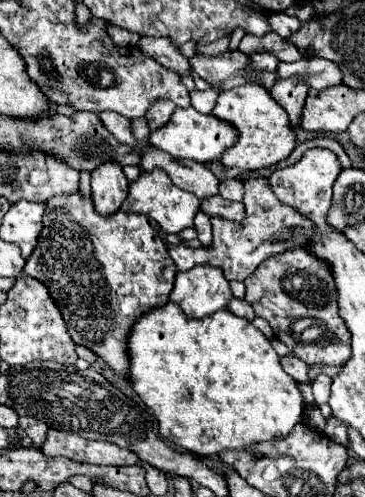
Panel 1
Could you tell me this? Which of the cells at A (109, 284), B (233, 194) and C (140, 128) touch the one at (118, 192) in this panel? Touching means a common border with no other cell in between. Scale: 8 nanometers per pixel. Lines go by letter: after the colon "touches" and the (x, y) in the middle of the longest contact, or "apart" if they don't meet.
A: touches (99, 213)
B: apart
C: apart

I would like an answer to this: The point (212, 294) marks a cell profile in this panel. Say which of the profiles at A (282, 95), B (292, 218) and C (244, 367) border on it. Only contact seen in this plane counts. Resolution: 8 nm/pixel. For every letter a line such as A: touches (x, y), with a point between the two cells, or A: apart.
A: apart
B: touches (210, 265)
C: touches (194, 318)

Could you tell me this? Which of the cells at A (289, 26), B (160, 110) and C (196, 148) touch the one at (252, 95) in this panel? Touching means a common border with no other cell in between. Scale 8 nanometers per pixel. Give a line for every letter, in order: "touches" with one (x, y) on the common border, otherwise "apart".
A: apart
B: apart
C: touches (232, 125)

